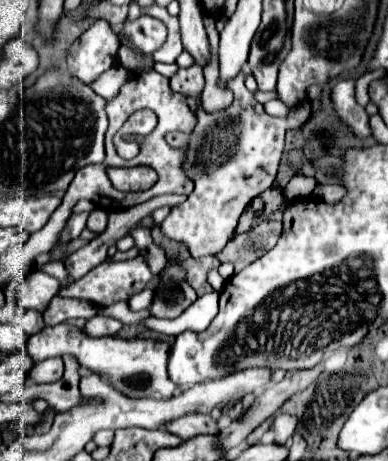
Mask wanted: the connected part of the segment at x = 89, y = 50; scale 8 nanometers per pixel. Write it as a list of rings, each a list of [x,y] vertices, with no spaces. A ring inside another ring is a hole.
[[[97,20],[69,48],[67,70],[75,78],[91,84],[105,70],[109,70],[111,66],[117,64],[119,46],[121,46],[121,42],[119,42],[117,34],[111,30],[111,26],[103,20]]]

